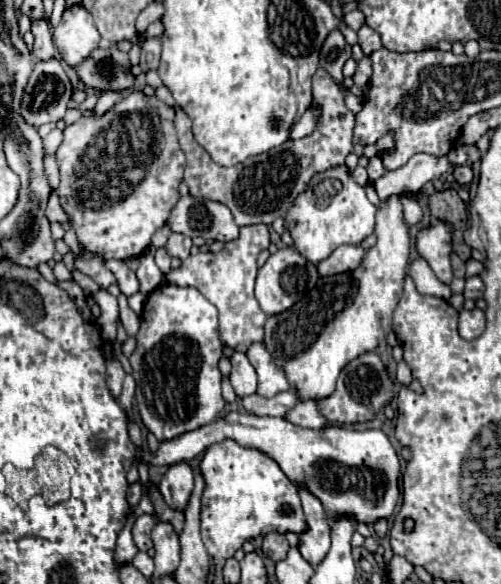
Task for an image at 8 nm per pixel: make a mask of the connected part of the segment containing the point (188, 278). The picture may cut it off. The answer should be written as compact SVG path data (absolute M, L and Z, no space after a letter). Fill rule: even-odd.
M249 225L241 227L241 235L235 241L225 243L219 253L195 253L189 255L183 265L175 271L169 271L165 279L179 287L197 287L219 311L219 333L221 341L233 349L245 353L249 345L263 341L263 325L267 315L261 311L253 287L257 277L257 255L269 247L269 229L267 225Z

